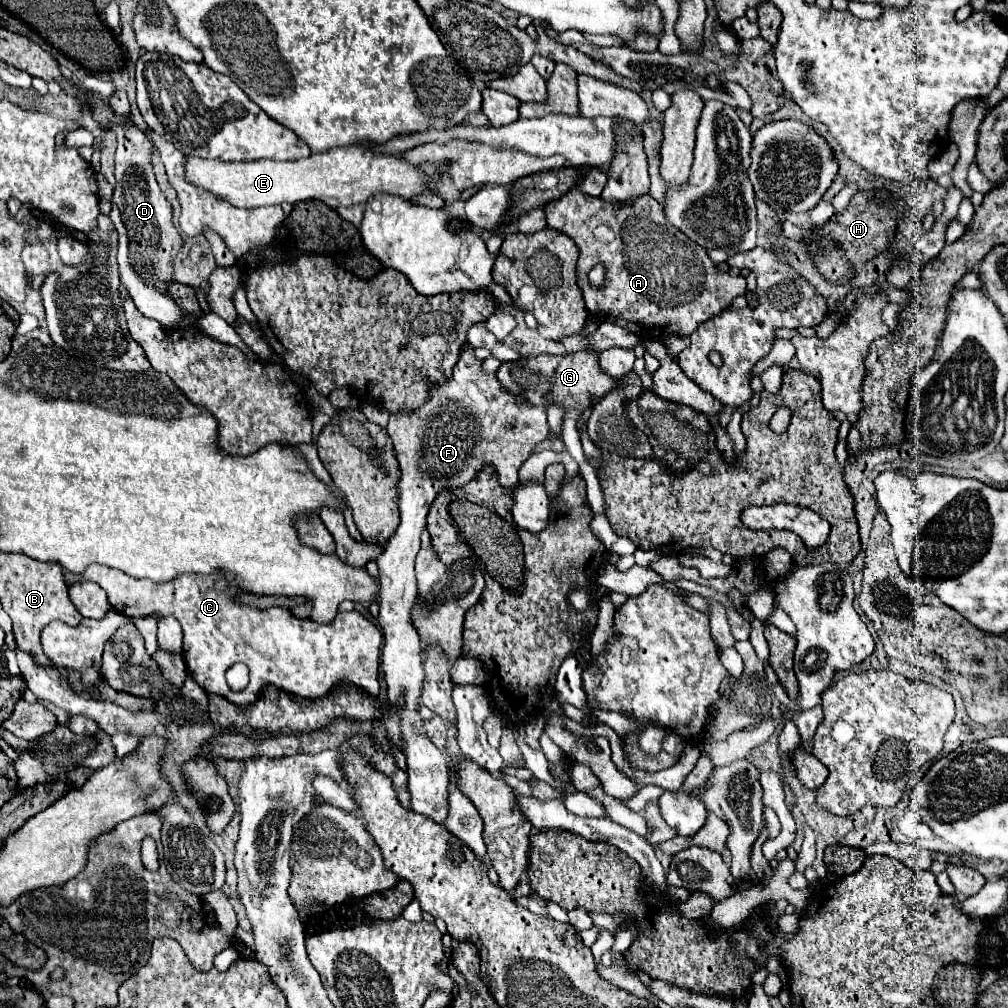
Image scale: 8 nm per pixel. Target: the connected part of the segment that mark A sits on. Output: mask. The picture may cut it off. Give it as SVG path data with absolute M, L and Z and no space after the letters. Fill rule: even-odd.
M570 190L570 192L566 192L564 196L560 196L558 200L552 200L552 202L548 202L546 206L544 206L544 210L546 210L546 220L548 220L548 226L552 228L552 230L558 230L558 232L562 232L562 234L566 234L568 238L572 238L574 240L574 244L578 246L578 250L580 250L580 258L578 258L578 286L582 288L582 294L584 294L584 300L586 300L586 308L588 308L588 312L590 312L590 316L592 318L596 318L598 322L612 322L612 324L616 324L616 326L622 326L622 328L630 328L630 332L632 334L636 334L640 340L664 340L666 336L670 336L670 334L678 334L678 336L690 336L702 322L706 322L708 318L712 318L712 316L716 316L716 314L720 314L722 310L726 310L728 306L730 306L730 302L736 298L736 296L740 296L740 294L746 294L746 280L744 280L744 276L730 276L728 272L720 272L720 268L710 260L710 256L706 254L706 250L702 248L702 246L696 246L696 242L692 242L686 234L682 234L680 230L676 230L672 224L668 224L666 222L666 218L664 218L664 212L662 212L662 206L652 198L652 196L640 196L636 202L632 202L632 204L620 204L620 206L612 206L612 204L608 204L608 202L604 202L602 198L594 198L594 196L588 196L588 194L584 194L584 192L580 192L580 190ZM598 224L608 224L614 232L616 232L616 240L612 242L612 244L602 244L602 242L598 242L596 238L594 238L594 228L598 226ZM596 264L602 264L604 266L604 270L606 270L606 276L604 276L604 284L602 286L592 286L590 282L588 282L588 272L596 266Z

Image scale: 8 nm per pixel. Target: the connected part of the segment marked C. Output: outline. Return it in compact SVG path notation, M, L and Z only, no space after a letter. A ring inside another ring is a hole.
M92 564L82 578L74 578L68 572L64 572L64 576L68 584L80 580L98 582L104 588L112 608L130 618L152 614L174 616L184 630L184 660L188 674L206 692L224 696L232 704L254 704L262 688L268 684L310 700L328 694L328 690L342 680L368 690L372 696L378 696L380 692L380 630L356 610L338 612L332 624L296 618L286 606L254 610L234 602L234 594L240 590L230 584L232 574L184 574L170 582L156 584L148 578L132 578L108 566ZM236 662L246 664L250 670L250 682L240 692L232 690L224 678L226 670Z

